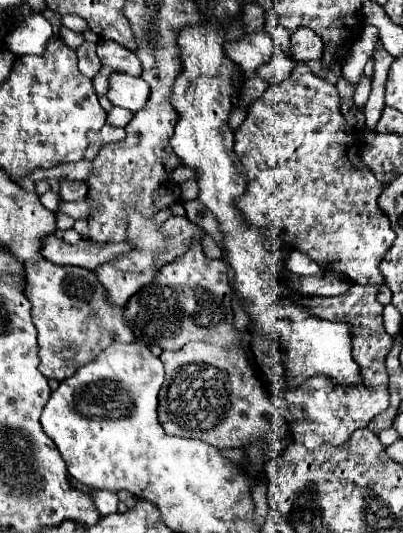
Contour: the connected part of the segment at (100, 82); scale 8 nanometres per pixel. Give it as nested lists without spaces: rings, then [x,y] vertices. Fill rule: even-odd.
[[[102,66],[98,75],[93,79],[94,91],[98,97],[106,95],[108,90],[108,77],[114,72],[110,67]]]

